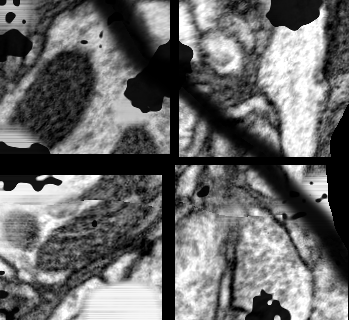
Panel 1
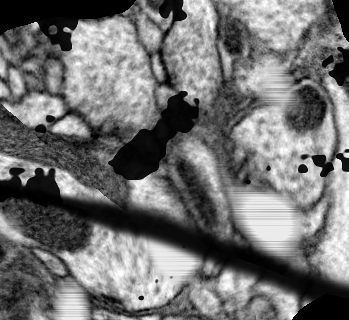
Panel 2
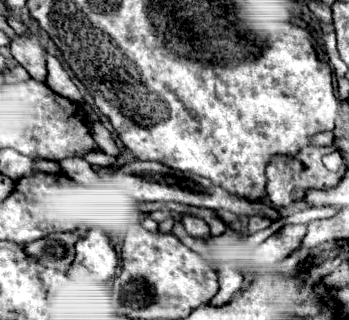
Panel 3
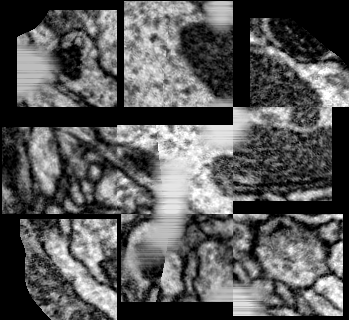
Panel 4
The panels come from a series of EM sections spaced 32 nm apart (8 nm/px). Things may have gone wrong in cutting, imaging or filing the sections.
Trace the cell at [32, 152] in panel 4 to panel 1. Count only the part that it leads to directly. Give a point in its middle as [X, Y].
[225, 53]

